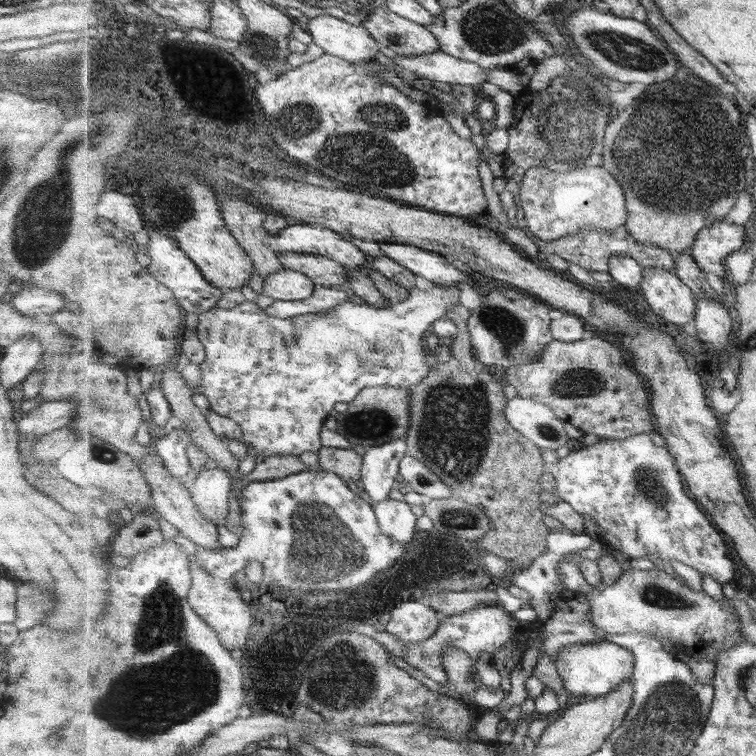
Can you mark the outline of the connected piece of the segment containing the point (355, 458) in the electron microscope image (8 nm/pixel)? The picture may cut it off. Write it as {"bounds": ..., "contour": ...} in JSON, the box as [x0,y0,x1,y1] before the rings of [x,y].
{"bounds":[316,446,363,482],"contour":[[[323,446],[318,450],[319,462],[316,469],[331,471],[349,482],[362,480],[361,468],[363,466],[363,456],[357,454],[355,449],[332,448]]]}

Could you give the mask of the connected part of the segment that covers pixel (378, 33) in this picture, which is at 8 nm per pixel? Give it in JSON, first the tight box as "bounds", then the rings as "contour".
{"bounds":[362,7,439,55],"contour":[[[377,7],[362,24],[371,36],[399,55],[439,51],[438,38],[426,26],[413,22],[387,7]]]}

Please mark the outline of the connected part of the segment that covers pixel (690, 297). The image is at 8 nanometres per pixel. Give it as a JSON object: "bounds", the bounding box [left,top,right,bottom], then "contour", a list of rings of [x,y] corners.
{"bounds":[640,269,697,325],"contour":[[[644,269],[640,292],[657,316],[673,324],[682,325],[697,316],[696,294],[677,274],[667,269]]]}

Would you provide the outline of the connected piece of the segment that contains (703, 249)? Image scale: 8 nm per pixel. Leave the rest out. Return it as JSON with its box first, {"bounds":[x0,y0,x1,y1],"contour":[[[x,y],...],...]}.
{"bounds":[691,220,745,281],"contour":[[[717,220],[699,232],[691,247],[693,258],[710,278],[718,281],[721,276],[729,276],[725,270],[725,258],[737,252],[745,244],[745,226]]]}

